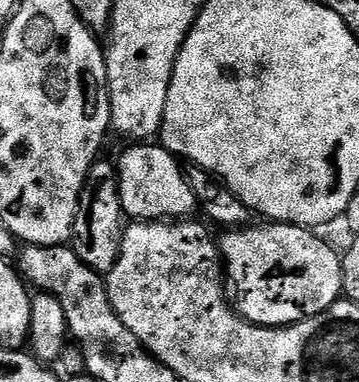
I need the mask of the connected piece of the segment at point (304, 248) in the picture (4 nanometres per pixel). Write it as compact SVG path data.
M257 223L249 227L234 227L220 237L220 252L224 262L224 277L228 282L229 288L233 290L232 297L236 302L236 312L239 317L246 318L251 325L265 325L267 327L285 327L294 325L298 321L306 321L309 317L315 317L317 313L322 313L328 307L332 307L343 296L342 288L342 257L337 253L328 242L322 237L317 237L315 230L310 227L300 225L283 225L281 223Z

